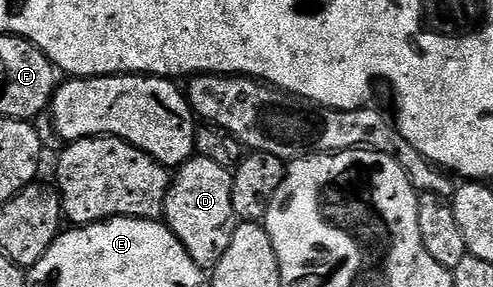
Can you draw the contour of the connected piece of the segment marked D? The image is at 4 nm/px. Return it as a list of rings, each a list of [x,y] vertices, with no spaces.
[[[198,155],[172,173],[163,220],[200,268],[212,270],[219,258],[223,258],[227,246],[231,246],[231,234],[235,234],[239,223],[231,202],[232,185],[230,169]]]

